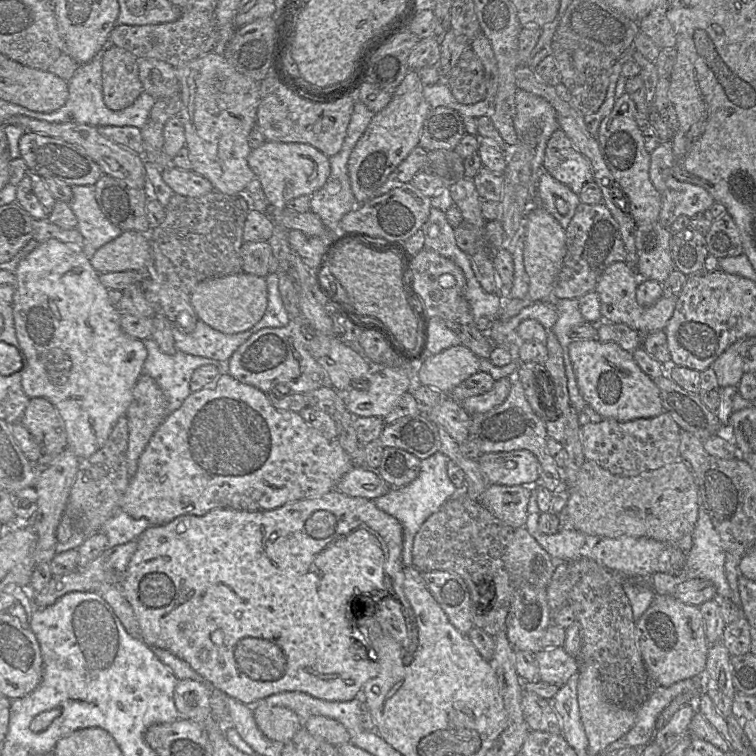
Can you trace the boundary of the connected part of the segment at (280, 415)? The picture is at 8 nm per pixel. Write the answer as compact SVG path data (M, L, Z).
M223 371L213 384L197 392L191 392L181 407L168 414L155 431L140 456L135 475L129 480L120 501L119 510L126 512L134 519L146 518L152 525L167 524L179 516L203 516L213 510L268 511L291 502L320 497L332 490L337 490L340 480L353 468L354 464L350 456L337 439L325 438L319 431L307 424L297 412L276 409L267 393L242 383L227 371Z

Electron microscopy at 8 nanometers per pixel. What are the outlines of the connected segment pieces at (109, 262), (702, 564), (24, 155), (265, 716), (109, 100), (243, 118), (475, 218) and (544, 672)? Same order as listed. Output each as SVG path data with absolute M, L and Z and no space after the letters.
M127 230L99 248L90 258L99 273L144 272L150 258L150 240L145 233Z
M701 505L691 536L692 546L685 555L684 576L711 581L716 588L718 599L732 600L732 591L725 573L728 551Z
M25 132L19 140L21 158L25 161L29 171L42 178L49 177L69 186L94 186L103 175L100 166L78 146L60 138L53 138L35 132Z
M255 704L253 714L258 728L268 739L284 744L303 726L299 716L286 707Z
M113 45L102 58L102 95L105 105L114 111L125 109L133 104L143 91L138 75L138 59L129 51Z
M213 51L175 68L175 74L180 84L181 99L177 115L183 123L191 170L209 180L214 190L227 195L244 194L247 185L256 178L247 158L252 150L248 137L256 126L260 102L259 83L238 72L223 55Z
M463 177L448 187L454 204L461 211L464 221L483 229L485 219L481 211L481 198L473 178Z
M563 647L544 649L535 654L540 681L564 686L571 676L578 673L580 661L570 656Z

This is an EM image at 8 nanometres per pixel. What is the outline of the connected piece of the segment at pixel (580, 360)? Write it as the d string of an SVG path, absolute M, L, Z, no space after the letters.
M581 339L572 341L568 351L581 395L604 419L631 421L664 412L655 381L641 370L631 352L617 343Z

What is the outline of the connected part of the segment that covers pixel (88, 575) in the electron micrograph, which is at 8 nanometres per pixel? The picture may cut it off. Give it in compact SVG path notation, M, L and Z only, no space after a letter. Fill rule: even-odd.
M137 540L129 541L128 543L117 545L114 547L107 547L95 560L93 560L85 568L77 568L75 571L55 576L53 575L48 586L41 592L30 592L33 606L44 608L52 605L58 598L65 594L74 591L88 591L88 592L104 592L112 585L119 585L128 564L137 549Z

